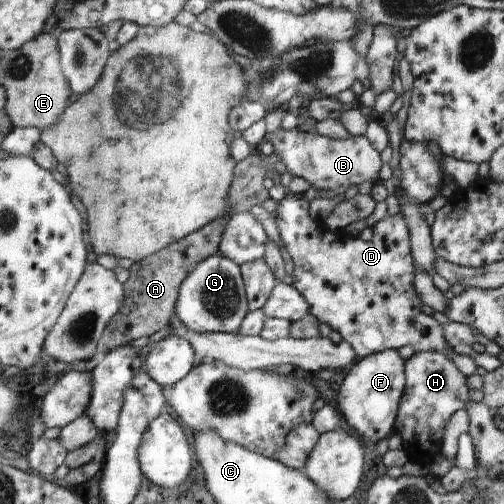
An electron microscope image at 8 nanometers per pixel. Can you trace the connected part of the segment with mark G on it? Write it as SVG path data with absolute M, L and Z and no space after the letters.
M221 253L204 260L182 284L177 316L189 330L202 334L238 334L246 314L250 312L249 299L241 276L239 264Z

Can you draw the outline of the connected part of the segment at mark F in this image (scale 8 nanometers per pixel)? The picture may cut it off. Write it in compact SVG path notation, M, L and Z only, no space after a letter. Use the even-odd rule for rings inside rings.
M384 350L362 358L354 364L354 368L344 378L340 390L336 392L342 417L364 440L378 443L394 434L397 413L406 388L405 364L398 350Z

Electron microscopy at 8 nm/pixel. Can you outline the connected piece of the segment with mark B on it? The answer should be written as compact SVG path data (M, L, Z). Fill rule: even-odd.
M297 127L292 130L278 128L274 135L266 134L263 142L270 142L274 147L274 154L286 166L286 178L302 178L308 186L321 191L332 190L336 197L343 197L351 186L358 186L365 181L374 183L382 164L380 154L365 135L334 140L315 131L302 132Z

